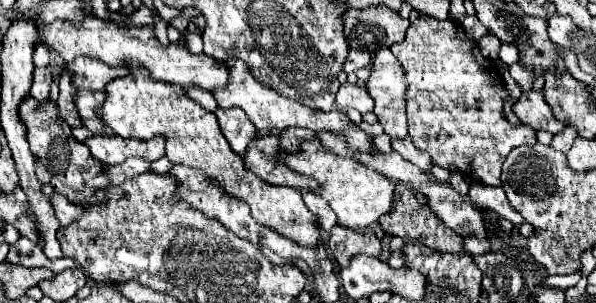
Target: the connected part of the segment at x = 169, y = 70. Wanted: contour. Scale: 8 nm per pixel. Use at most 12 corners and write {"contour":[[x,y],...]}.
{"contour":[[55,21],[41,41],[71,63],[143,67],[157,81],[225,85],[227,69],[151,27]]}

